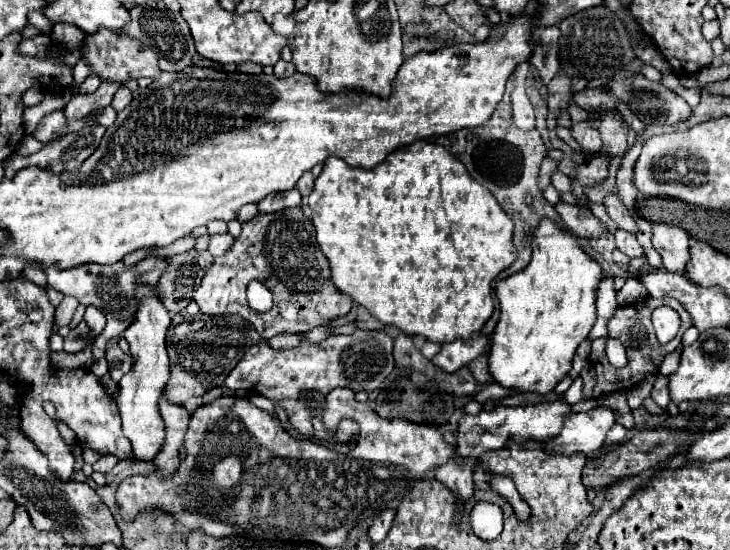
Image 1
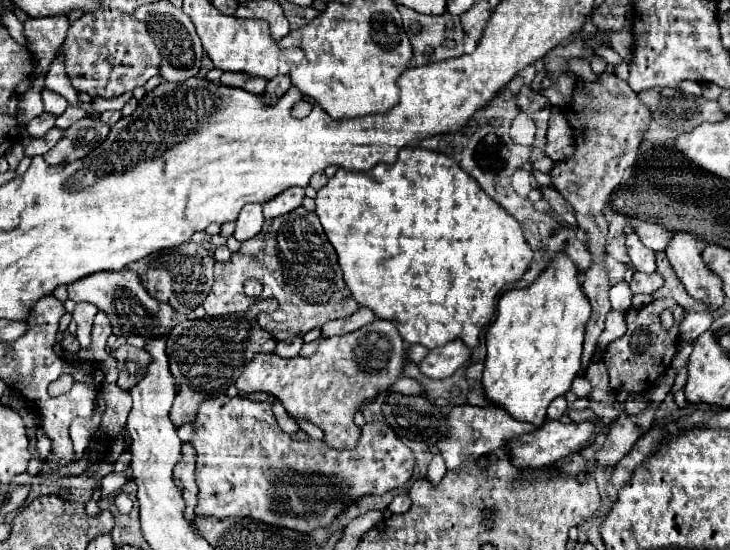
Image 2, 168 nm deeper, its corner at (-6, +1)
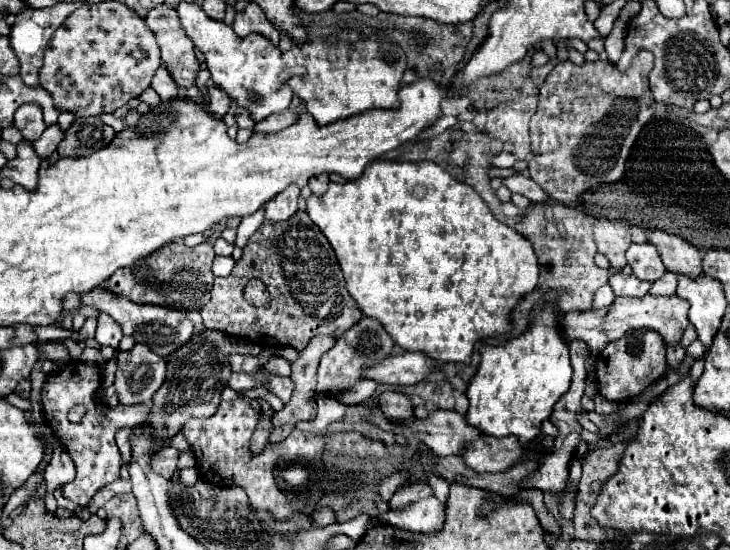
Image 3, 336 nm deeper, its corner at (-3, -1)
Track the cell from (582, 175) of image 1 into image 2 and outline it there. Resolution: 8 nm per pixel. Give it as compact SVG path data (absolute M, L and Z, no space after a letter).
M601 73L595 81L583 81L581 77L577 77L573 97L563 109L563 115L573 129L575 153L563 161L557 161L549 171L549 177L553 187L573 205L577 225L589 235L587 247L593 253L593 265L583 275L583 291L591 303L591 317L585 325L581 357L581 375L585 375L595 353L597 337L605 327L605 315L611 309L609 275L605 273L605 265L601 265L601 257L605 257L607 239L607 221L603 217L603 209L607 207L613 189L621 185L627 169L631 169L637 163L639 145L651 123L651 111L637 99L637 93L633 93L633 89L629 89L629 85L621 81L615 73Z

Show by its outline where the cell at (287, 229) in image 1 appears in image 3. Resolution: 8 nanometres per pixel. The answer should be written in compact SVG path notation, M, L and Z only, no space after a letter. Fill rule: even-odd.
M298 211L288 221L280 223L264 219L260 229L246 243L244 255L236 261L234 271L228 277L216 277L210 293L210 303L200 309L204 325L208 329L226 331L228 335L248 337L256 343L260 341L260 345L290 345L304 349L314 335L340 337L358 323L362 315L344 287L344 277L332 245L306 211ZM250 279L260 279L276 289L282 301L270 301L268 307L240 301L244 285Z

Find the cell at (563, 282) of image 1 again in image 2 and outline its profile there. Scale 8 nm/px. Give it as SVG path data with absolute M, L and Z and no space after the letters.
M557 255L555 261L547 271L539 275L539 279L527 287L527 289L513 289L507 291L499 299L497 319L485 333L485 345L487 345L487 357L485 357L485 369L483 369L483 393L491 405L503 407L513 419L533 423L535 427L543 427L547 417L549 403L565 395L573 383L573 379L579 375L581 369L581 349L583 349L583 335L585 335L585 323L589 321L591 305L587 297L583 295L579 287L577 269L571 261L567 261L565 255Z

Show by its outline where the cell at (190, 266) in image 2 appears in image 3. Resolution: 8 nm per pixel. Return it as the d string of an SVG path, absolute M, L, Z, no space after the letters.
M210 243L194 247L194 251L170 251L170 245L154 251L146 259L130 267L118 269L104 287L116 295L126 295L134 303L152 303L162 307L174 307L178 311L202 309L210 301L210 287L214 281L212 275L214 249Z

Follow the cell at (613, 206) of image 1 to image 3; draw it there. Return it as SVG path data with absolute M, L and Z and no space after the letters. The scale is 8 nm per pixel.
M646 231L646 237L648 243L652 243L658 249L668 271L686 273L690 277L702 273L702 255L682 237L664 231Z

